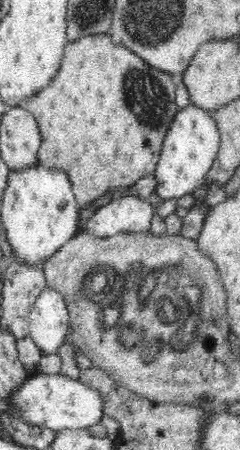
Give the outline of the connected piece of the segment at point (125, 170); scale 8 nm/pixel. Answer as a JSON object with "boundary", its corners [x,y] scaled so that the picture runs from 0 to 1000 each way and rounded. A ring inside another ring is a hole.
{"boundary":[[[367,76],[279,91],[242,158],[192,189],[158,193],[96,222],[104,240],[142,256],[167,282],[158,356],[192,371],[275,378],[338,460],[450,422],[558,416],[592,391],[650,380],[688,296],[738,242],[729,164],[625,149],[525,100],[467,91],[458,78]]]}

